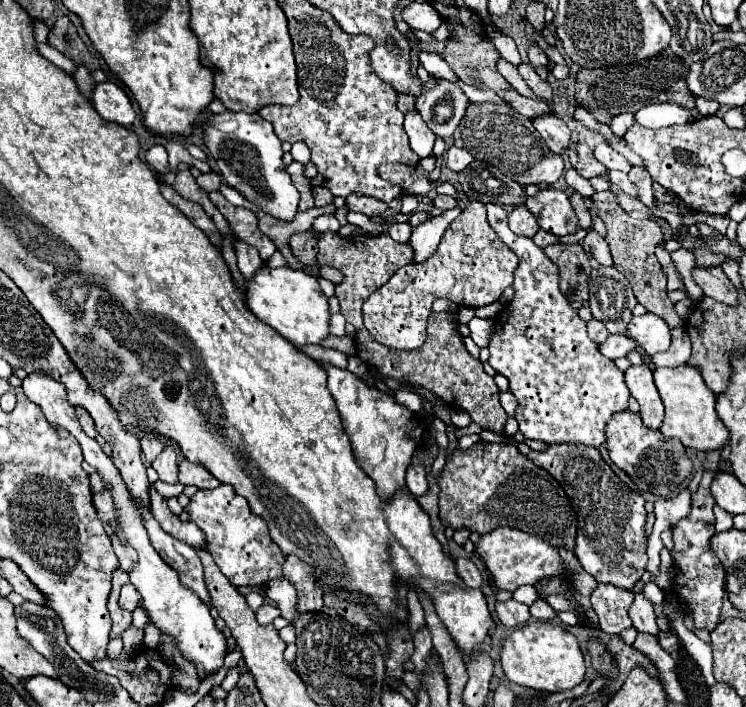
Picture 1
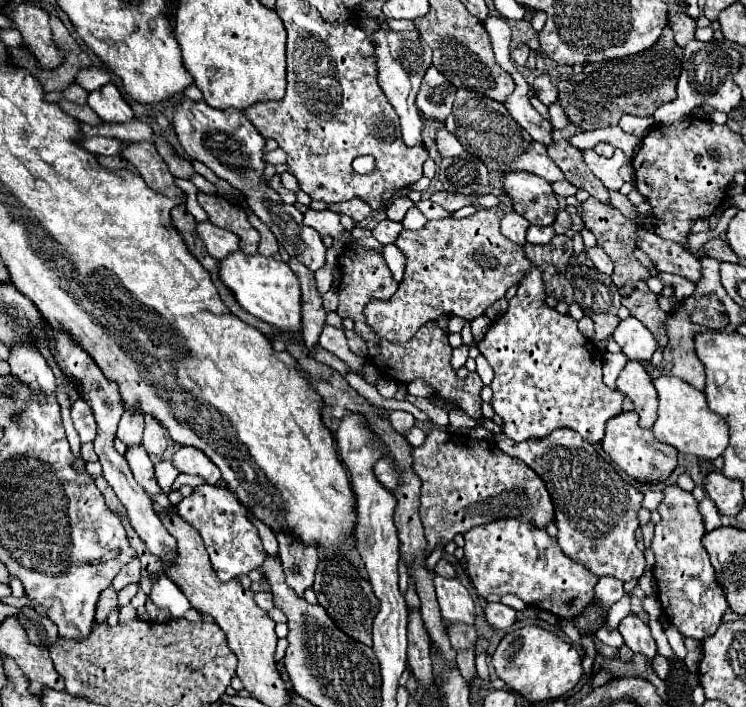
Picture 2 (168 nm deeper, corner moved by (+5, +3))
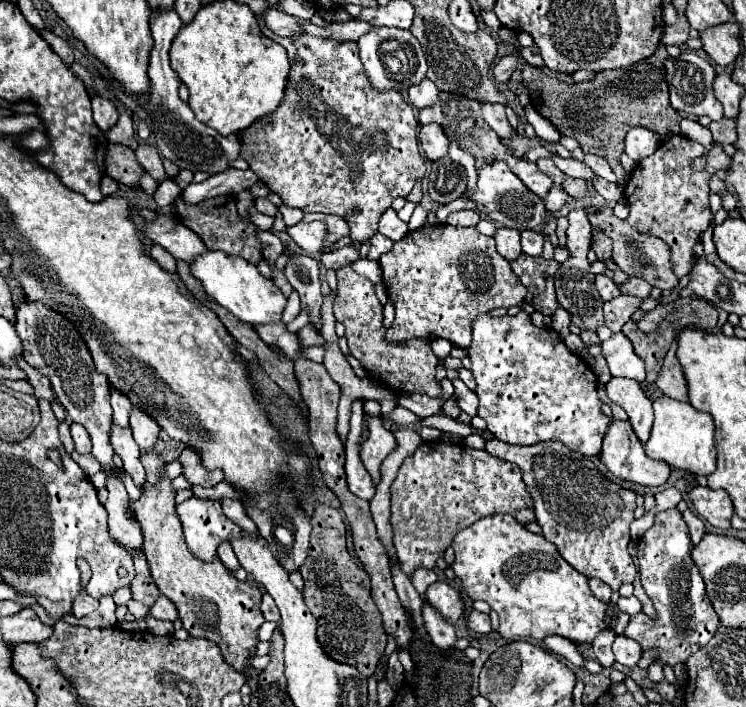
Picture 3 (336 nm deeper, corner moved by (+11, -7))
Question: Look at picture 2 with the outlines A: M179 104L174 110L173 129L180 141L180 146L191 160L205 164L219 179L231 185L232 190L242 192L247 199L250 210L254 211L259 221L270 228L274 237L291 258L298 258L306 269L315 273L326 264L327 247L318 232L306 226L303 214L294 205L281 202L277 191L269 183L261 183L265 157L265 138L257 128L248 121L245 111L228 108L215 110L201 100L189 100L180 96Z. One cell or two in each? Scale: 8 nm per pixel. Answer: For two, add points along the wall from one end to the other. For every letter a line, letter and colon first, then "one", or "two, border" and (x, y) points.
A: one

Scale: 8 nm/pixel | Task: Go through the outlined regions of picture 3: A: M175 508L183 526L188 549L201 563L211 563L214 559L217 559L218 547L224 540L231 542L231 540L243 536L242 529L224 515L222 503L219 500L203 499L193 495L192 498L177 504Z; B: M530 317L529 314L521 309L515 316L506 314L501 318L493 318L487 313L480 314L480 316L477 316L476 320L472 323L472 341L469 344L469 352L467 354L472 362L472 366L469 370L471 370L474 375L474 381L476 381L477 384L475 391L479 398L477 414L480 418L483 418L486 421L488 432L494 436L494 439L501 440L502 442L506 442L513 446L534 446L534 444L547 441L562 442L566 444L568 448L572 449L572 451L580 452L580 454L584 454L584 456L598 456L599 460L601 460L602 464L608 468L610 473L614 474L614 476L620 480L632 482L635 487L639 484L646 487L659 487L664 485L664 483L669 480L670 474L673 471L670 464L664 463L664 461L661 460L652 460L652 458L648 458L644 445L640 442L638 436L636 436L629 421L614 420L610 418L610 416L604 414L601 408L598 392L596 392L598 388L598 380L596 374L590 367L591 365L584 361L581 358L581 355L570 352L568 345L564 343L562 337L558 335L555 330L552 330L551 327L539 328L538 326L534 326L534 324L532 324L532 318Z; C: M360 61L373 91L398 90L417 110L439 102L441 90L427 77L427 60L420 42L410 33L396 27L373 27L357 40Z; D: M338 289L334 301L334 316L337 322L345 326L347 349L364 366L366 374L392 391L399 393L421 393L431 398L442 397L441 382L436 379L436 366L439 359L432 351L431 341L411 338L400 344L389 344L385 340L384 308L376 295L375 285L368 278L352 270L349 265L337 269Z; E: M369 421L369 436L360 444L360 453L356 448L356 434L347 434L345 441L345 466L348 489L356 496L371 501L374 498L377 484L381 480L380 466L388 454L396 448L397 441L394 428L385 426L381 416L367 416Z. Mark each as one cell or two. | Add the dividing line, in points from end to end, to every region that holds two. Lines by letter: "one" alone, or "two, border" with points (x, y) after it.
A: one
B: two, border (612, 419), (603, 435), (599, 456)
C: two, border (426, 77), (413, 84), (406, 91), (406, 95)
D: one
E: two, border (359, 453), (363, 466), (376, 485)

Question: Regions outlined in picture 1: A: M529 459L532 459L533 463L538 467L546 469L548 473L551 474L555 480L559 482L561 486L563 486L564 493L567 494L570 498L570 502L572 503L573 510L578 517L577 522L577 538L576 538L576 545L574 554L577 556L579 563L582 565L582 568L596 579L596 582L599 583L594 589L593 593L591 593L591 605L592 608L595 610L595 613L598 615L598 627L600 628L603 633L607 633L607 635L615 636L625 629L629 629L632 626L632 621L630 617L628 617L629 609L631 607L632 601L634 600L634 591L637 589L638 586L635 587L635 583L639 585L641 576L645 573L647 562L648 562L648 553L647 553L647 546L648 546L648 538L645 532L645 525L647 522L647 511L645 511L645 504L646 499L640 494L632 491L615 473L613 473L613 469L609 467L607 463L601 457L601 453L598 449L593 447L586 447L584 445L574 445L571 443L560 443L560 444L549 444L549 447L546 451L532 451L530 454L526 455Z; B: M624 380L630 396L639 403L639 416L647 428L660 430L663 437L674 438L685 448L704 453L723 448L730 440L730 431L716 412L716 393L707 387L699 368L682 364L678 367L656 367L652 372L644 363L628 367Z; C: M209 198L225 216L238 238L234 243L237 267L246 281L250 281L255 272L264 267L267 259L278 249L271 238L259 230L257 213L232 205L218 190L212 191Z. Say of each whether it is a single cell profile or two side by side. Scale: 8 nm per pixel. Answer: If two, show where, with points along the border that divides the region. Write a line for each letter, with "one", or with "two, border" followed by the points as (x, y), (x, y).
A: two, border (599, 584), (608, 583), (633, 591)
B: two, border (653, 372), (653, 382), (663, 406), (662, 422), (659, 425), (660, 429)
C: two, border (238, 240), (240, 239), (250, 244), (265, 261)

